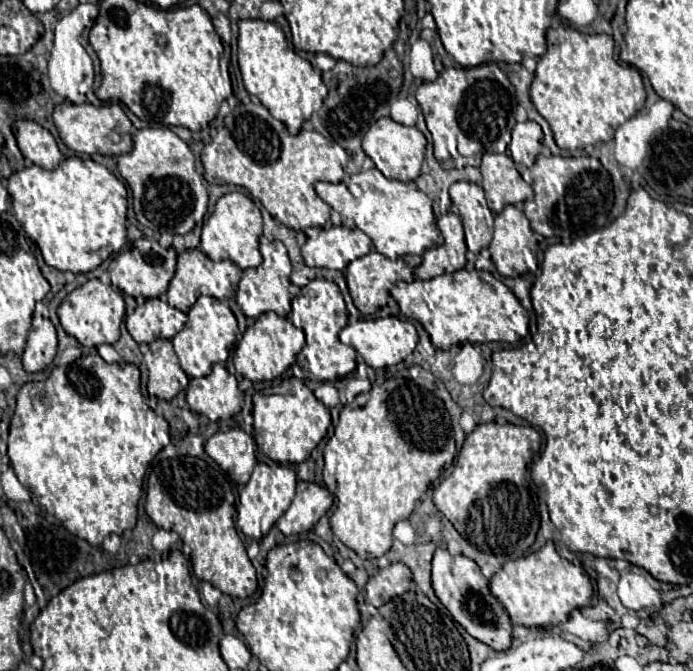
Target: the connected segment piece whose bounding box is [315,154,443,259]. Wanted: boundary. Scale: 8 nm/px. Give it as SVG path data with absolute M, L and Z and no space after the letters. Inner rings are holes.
M365 154L365 161L361 167L357 167L351 159L348 159L343 167L348 175L348 180L341 183L323 183L319 181L315 185L317 195L331 207L335 209L345 227L357 227L369 239L373 241L375 249L385 255L387 259L397 259L401 255L423 255L425 249L441 245L443 237L441 231L437 229L437 219L433 215L433 201L419 191L415 181L401 183L383 177L379 169L375 169L373 161Z

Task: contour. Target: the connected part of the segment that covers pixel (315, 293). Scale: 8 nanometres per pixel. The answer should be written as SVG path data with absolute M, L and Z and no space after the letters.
M315 279L309 285L301 289L301 295L292 300L292 309L289 315L290 321L297 328L302 329L307 337L301 352L297 358L305 358L305 367L317 381L337 381L347 377L357 367L357 351L349 345L343 345L339 341L339 331L347 325L347 309L345 301L341 297L339 287L333 281L327 279Z

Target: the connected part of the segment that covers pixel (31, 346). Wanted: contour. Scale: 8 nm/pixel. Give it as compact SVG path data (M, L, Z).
M35 315L33 327L27 337L27 347L23 351L23 367L29 373L43 371L57 353L57 331L47 317Z

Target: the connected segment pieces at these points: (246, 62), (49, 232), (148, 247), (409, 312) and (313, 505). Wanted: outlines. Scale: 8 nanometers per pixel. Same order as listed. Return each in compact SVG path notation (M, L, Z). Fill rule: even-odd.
M243 19L239 21L239 43L237 61L243 77L243 85L249 95L255 95L267 111L279 119L291 135L301 131L301 125L323 105L327 87L321 75L311 67L311 63L299 57L287 45L285 33L279 25L263 19Z
M79 157L65 159L57 169L47 171L43 167L31 165L23 171L17 171L8 178L7 191L13 199L13 209L17 221L23 225L25 233L39 245L41 255L47 265L59 271L71 273L87 273L99 267L107 257L118 253L127 241L127 227L125 227L125 211L128 209L128 191L125 183L107 167Z
M139 239L127 249L123 249L109 265L111 284L125 295L131 297L161 297L167 293L169 281L175 275L177 265L177 251L173 247L161 247L155 239Z
M461 269L451 275L445 273L427 281L397 281L391 289L391 295L399 303L399 309L405 317L415 319L425 327L431 343L437 349L449 349L461 343L515 343L529 333L527 311L511 293L511 289L495 279L489 271Z
M297 483L297 495L287 513L277 521L283 535L301 535L315 527L315 523L331 509L333 495L317 483Z

